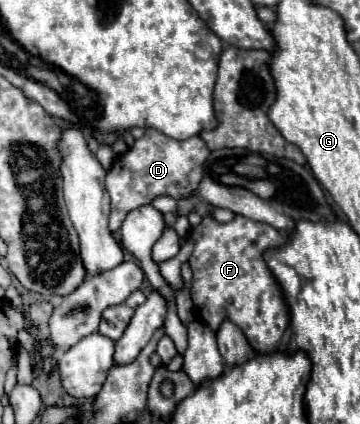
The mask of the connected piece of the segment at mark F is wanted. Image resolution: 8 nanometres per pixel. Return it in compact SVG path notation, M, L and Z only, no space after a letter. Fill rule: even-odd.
M204 215L200 225L192 227L186 239L194 243L188 263L192 269L190 297L196 317L214 333L222 321L228 319L238 325L258 353L274 353L290 319L282 291L262 259L262 253L270 247L284 245L284 233L242 215L236 215L228 223L218 223L212 215Z

